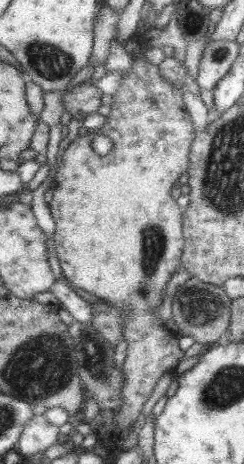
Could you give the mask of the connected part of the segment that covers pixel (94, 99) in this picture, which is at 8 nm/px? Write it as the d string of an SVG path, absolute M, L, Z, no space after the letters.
M82 83L64 94L62 103L66 108L65 114L70 114L72 118L83 121L86 116L100 110L101 99L102 93L98 91L98 87L94 83L92 85Z

